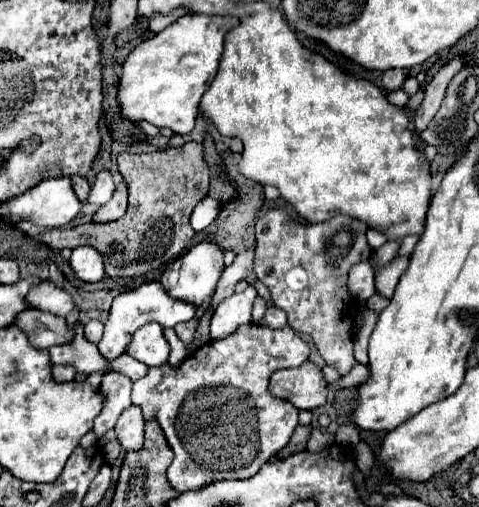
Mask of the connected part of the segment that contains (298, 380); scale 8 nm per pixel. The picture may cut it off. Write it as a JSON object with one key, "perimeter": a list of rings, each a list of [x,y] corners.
{"perimeter":[[[306,361],[300,367],[278,369],[270,377],[268,391],[290,401],[298,409],[316,409],[326,403],[326,383],[320,367]]]}

